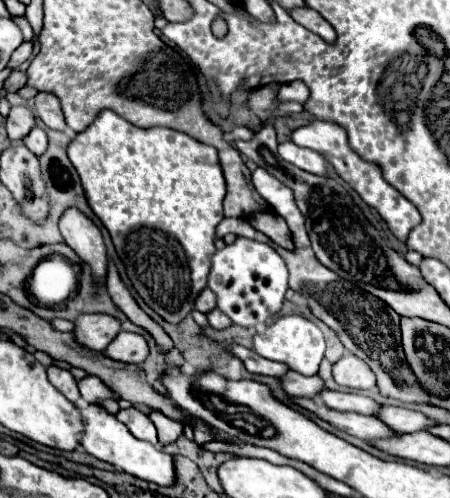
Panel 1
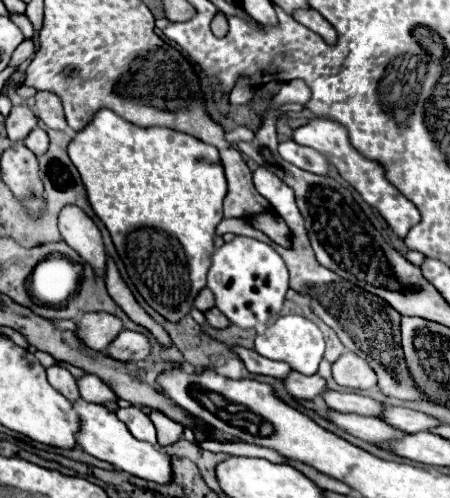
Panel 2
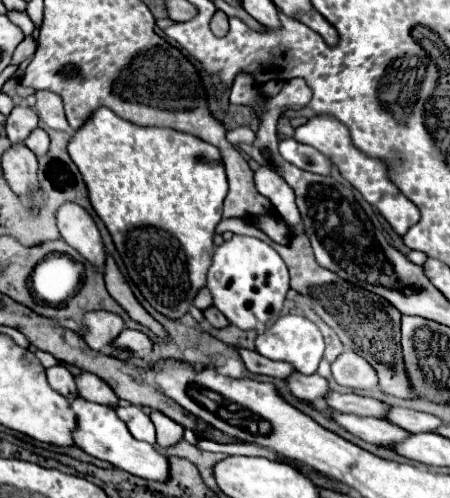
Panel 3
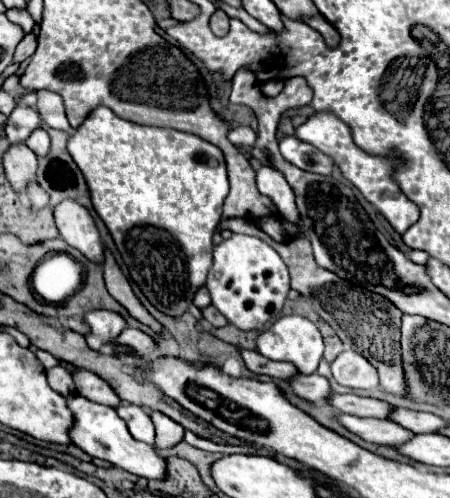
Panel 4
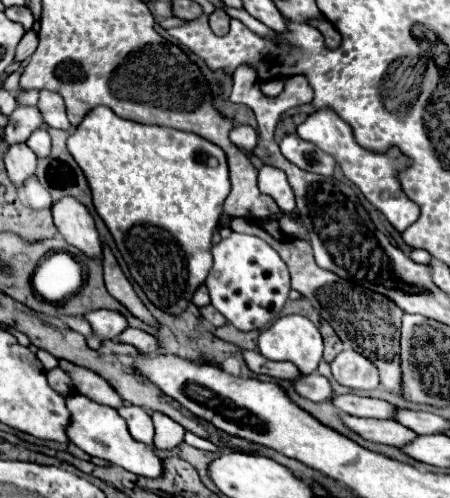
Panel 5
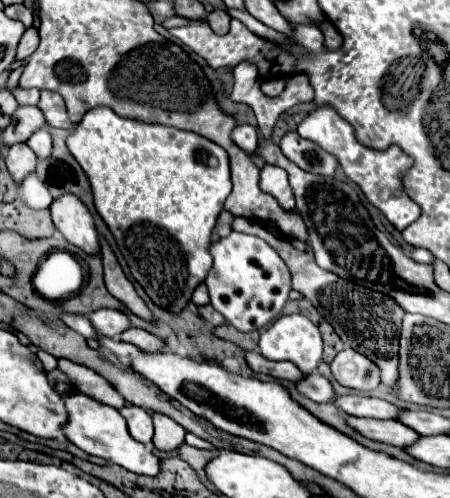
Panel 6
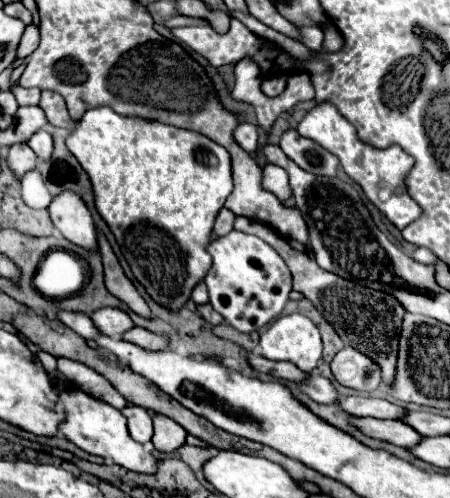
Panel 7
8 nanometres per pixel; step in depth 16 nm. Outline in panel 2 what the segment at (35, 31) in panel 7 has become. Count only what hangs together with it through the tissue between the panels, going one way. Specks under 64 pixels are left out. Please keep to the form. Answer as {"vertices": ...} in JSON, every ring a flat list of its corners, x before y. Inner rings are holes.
{"vertices":[[26,38,26,40,24,40,24,42,14,50,12,60,10,60,10,66,20,66,26,58,30,58,30,56,34,54,34,50,36,50,34,40,32,40,32,38]]}

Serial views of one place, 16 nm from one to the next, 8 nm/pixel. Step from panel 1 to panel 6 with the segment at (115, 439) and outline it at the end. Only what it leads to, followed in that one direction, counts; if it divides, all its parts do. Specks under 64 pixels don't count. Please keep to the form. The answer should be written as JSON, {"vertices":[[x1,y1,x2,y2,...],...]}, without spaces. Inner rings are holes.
{"vertices":[[72,390,60,396,64,400,68,418,62,424,62,432,64,436,74,442,78,448,82,448,84,452,92,454,92,456,100,456,100,458,108,458,114,464,130,470,130,472,138,472,138,474,146,474,146,476,156,476,158,474,158,458,148,452,144,448,144,444,136,442,126,428,126,420,124,416,120,416,120,412,108,404,102,404,86,394,82,394,80,390]]}

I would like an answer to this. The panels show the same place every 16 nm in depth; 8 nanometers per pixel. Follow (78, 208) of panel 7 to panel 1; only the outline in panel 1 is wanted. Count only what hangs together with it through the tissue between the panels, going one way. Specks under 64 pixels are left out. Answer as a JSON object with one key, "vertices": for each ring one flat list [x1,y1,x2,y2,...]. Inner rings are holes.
{"vertices":[[66,208,60,214,60,232,64,242,86,262,90,264,96,278,106,276,106,246,96,224,78,208]]}

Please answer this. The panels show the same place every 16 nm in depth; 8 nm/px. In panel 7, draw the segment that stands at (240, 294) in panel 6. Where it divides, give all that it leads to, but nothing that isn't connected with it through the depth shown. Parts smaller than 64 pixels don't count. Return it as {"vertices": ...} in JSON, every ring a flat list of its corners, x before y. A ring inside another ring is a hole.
{"vertices":[[232,230,226,236,210,240,206,250,212,256,212,266,210,266,204,282,208,286,212,308,218,314,222,314,226,324,236,328,238,332,256,332,258,328,262,328,264,324,268,324,270,320,280,316,280,312,284,310,284,306,288,302,288,294,292,290,292,276,290,276,286,262,280,258,280,254,272,246,268,246,264,240,260,240,252,234]]}

